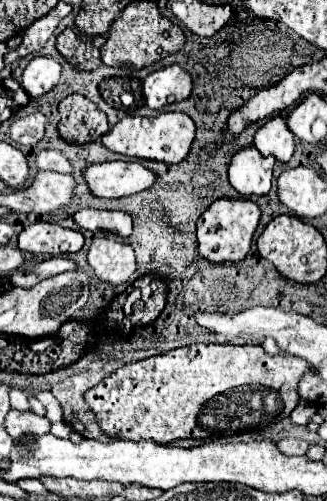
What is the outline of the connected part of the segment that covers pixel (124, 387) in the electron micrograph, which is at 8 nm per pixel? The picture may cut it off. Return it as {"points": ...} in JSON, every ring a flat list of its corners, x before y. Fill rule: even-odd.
{"points":[[193,344,193,346,183,346,183,348,175,348,171,352,165,352,165,354,157,354,157,356,151,356,151,358,145,358,145,360,139,360,139,362,133,362,133,364,125,364,121,368,117,368,115,372,111,372,107,378,103,378,103,382,99,382,97,386,93,386,91,390,87,390,85,394,85,402,89,404,91,412,95,414,97,418,97,424,99,428,111,436,111,438,123,438,123,440,155,440,159,444,167,444,171,440,177,440,177,438,215,438,215,436,233,436,233,434,239,434,239,432,249,432,249,430,255,430,255,428,261,428,263,424,273,424,273,422,279,422,283,418,287,418,293,408,297,406,299,402,299,394,297,394,297,384,299,384,299,378,303,376,303,372,307,372,309,364,297,356,289,356,289,354,277,354,277,356,267,356,263,352,261,346,251,346,251,344,245,344,245,346,233,346,233,344],[227,382,233,382,233,390,227,390]]}

